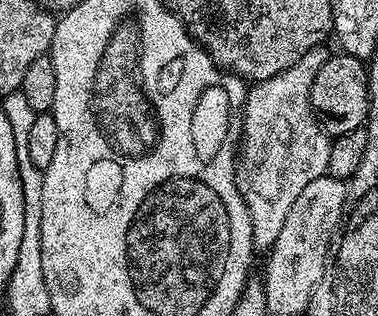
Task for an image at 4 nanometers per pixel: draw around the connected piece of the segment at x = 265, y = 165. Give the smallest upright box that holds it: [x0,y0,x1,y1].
[237,46,331,253]

